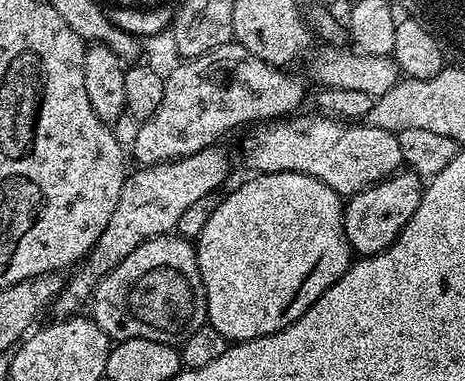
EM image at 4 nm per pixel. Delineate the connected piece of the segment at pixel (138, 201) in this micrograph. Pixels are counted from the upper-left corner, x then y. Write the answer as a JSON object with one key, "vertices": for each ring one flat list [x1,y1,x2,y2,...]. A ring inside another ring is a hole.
{"vertices":[[213,146,206,150,198,150,198,154,190,154,181,160,171,160,165,164,149,164,147,166,137,167,136,173,129,175,122,186,122,194,118,198,118,206,114,206,114,214,110,214,110,222,106,222,106,230,102,230,102,238,98,238,96,247,88,253,84,269,77,276,72,276,61,287,60,295,54,301,56,316,67,318,73,314,79,313,80,308,89,303,92,299,92,291,96,289,96,283,99,282,105,274,114,266,126,258,126,254,134,251,139,244,152,239,153,236,162,236,171,233,175,229,178,218,182,218,182,213,198,202,198,198,206,198,206,194,217,191,220,183,228,176,228,156,223,152,223,147]]}

